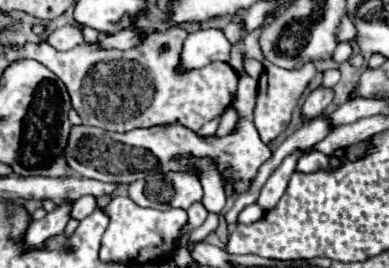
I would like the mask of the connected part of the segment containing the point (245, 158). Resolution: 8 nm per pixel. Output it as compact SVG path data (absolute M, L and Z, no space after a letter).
M242 76L238 82L238 92L234 98L234 106L238 112L238 120L232 132L226 136L206 136L200 138L196 132L188 130L182 124L164 124L150 128L134 128L130 132L108 132L94 126L72 126L68 144L64 148L64 160L70 172L82 178L94 178L102 182L118 182L130 184L134 180L142 180L152 172L168 174L168 172L188 172L200 176L200 170L190 162L192 158L212 158L220 174L224 170L232 172L232 188L236 194L248 192L260 164L272 158L272 150L260 140L258 130L254 126L254 108L258 96L258 80L250 76Z

